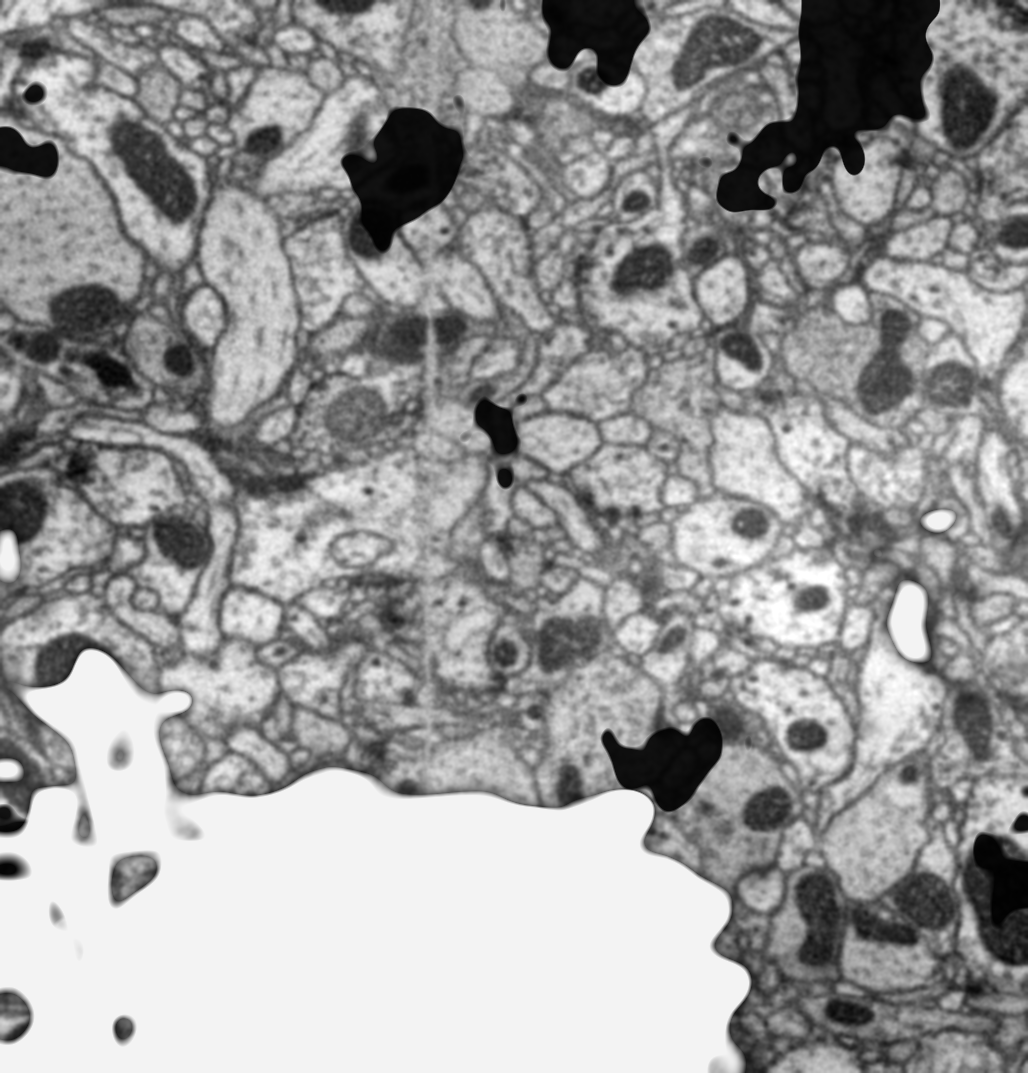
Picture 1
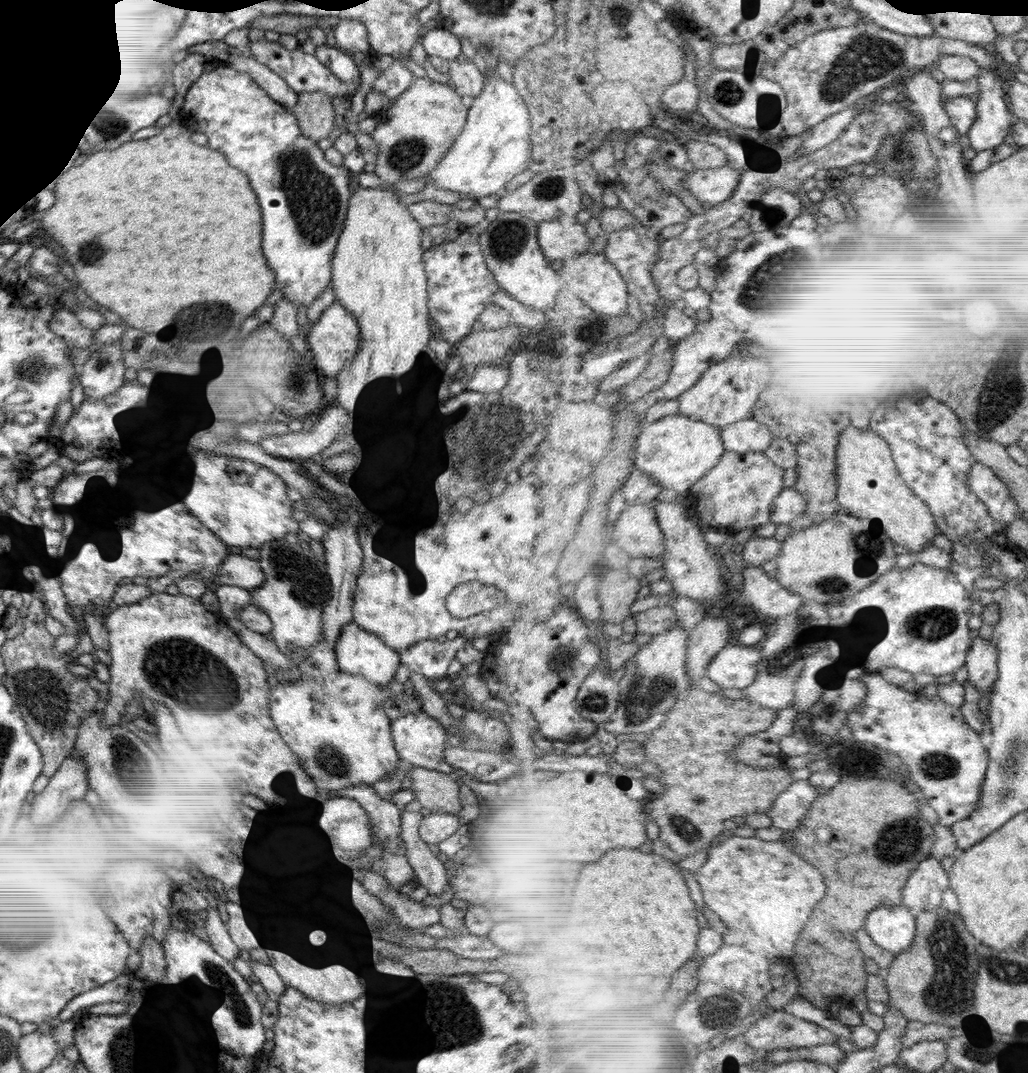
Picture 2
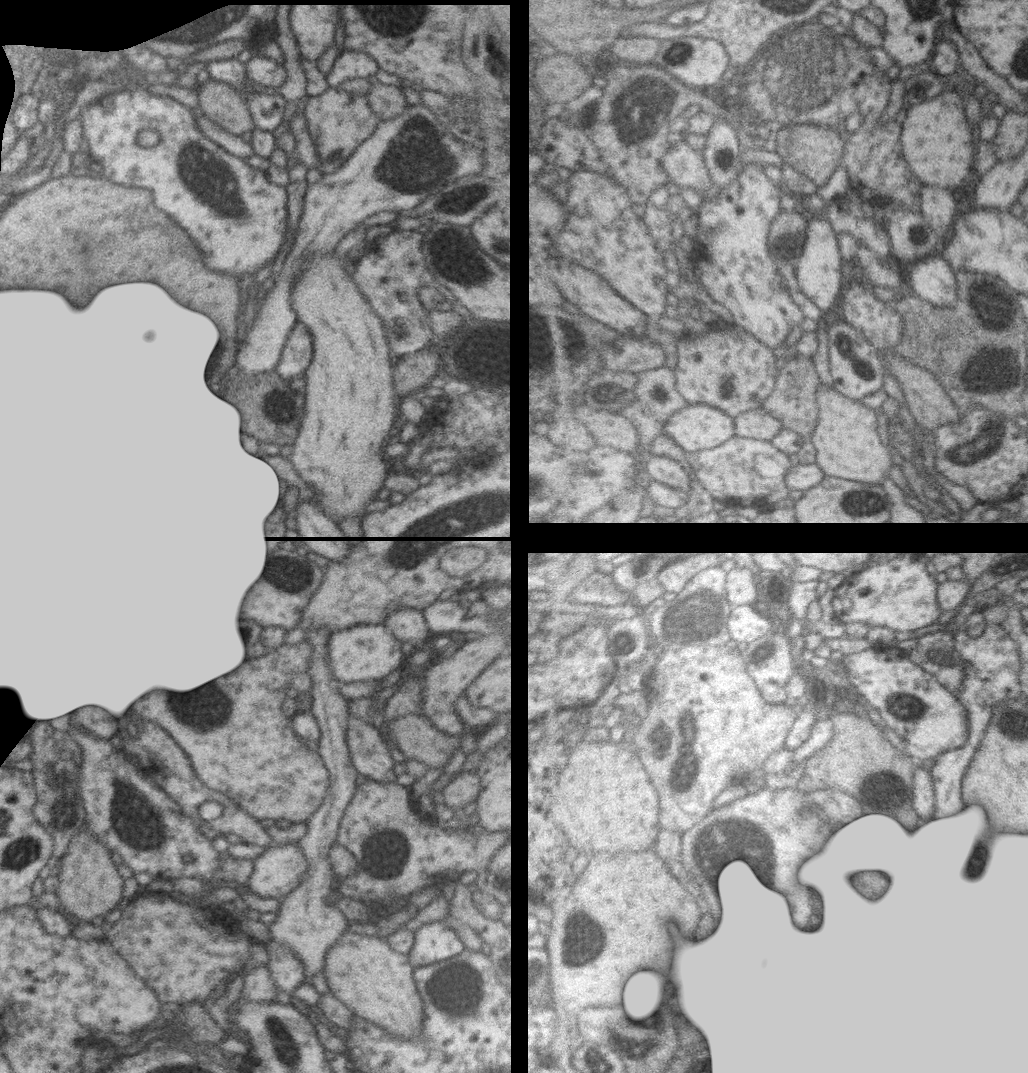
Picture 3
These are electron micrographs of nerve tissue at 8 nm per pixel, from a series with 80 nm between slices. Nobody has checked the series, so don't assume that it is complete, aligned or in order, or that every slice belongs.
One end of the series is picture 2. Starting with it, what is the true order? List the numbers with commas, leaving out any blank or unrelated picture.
2, 1, 3

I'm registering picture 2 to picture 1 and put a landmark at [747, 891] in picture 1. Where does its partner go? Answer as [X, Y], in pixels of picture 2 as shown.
[878, 923]

